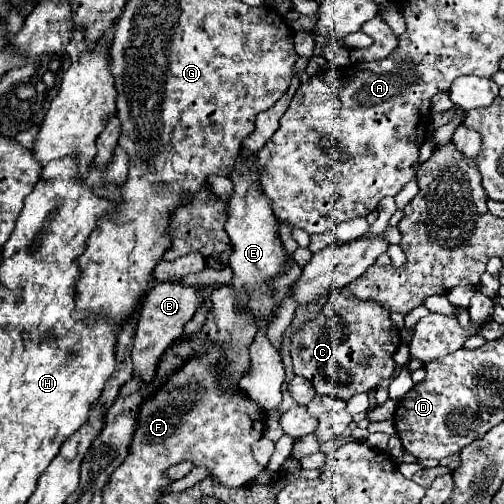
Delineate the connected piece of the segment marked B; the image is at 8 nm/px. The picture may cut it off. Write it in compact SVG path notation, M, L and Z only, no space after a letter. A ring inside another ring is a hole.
M160 283L156 285L144 299L144 309L138 319L138 329L134 337L132 347L132 361L134 361L134 379L146 383L154 377L154 369L160 361L160 355L166 351L172 341L176 341L182 335L184 325L192 319L196 309L200 307L202 295L198 287L184 287L182 283Z

